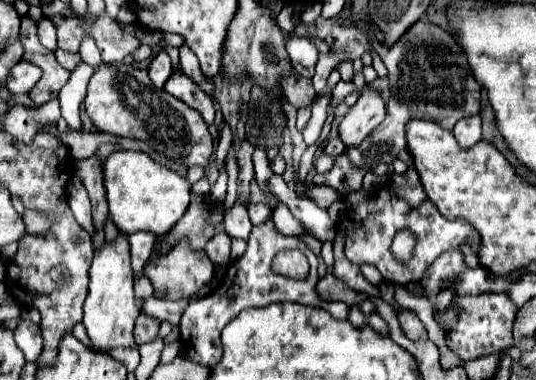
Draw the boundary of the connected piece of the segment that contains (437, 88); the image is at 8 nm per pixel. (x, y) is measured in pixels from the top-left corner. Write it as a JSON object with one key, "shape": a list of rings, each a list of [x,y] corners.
{"shape":[[[415,22],[395,46],[375,48],[383,58],[389,78],[391,78],[391,96],[387,100],[387,116],[385,120],[359,144],[357,148],[345,148],[345,156],[351,160],[355,168],[363,168],[367,172],[373,170],[373,164],[393,162],[397,154],[405,148],[405,122],[411,118],[425,118],[437,122],[439,126],[451,130],[457,120],[463,116],[473,116],[479,112],[481,86],[475,82],[467,56],[457,46],[453,36],[429,22]]]}

